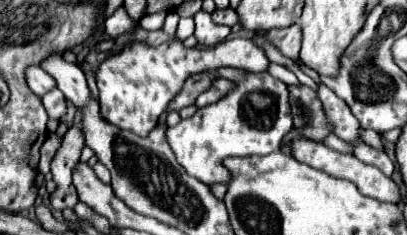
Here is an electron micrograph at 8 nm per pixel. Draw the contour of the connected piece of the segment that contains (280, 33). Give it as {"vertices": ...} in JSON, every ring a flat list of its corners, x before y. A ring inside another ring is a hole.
{"vertices":[[292,24,290,28,274,28,264,34,266,40,270,40,286,58,298,60,300,52,300,28,298,24]]}

